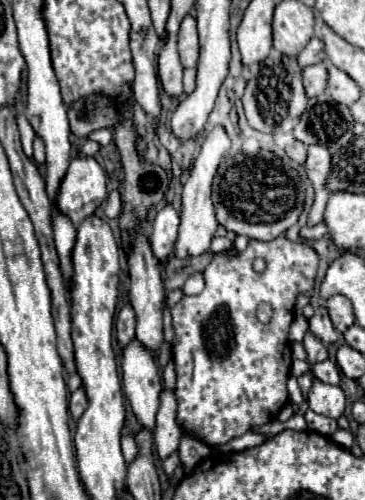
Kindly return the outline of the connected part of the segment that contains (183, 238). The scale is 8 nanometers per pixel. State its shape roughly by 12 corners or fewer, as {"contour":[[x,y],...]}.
{"contour":[[214,128],[182,192],[176,258],[208,252],[212,180],[230,148]]}

